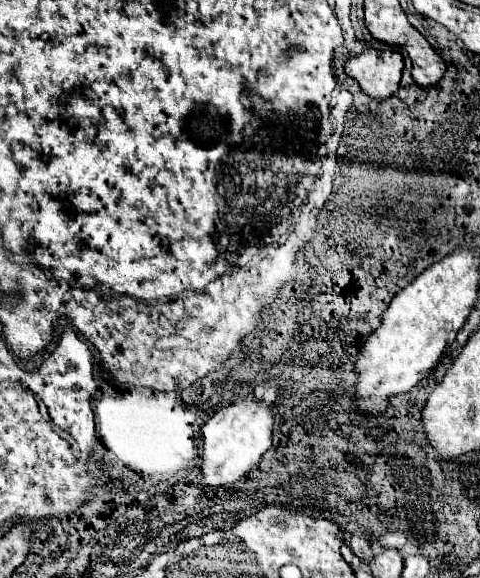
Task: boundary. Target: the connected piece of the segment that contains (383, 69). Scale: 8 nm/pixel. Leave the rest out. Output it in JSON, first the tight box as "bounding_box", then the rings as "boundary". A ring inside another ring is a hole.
{"bounding_box":[345,47,403,101],"boundary":[[[367,47],[359,57],[345,63],[345,73],[353,77],[361,91],[377,101],[389,99],[401,81],[403,57],[397,51],[377,51]]]}

